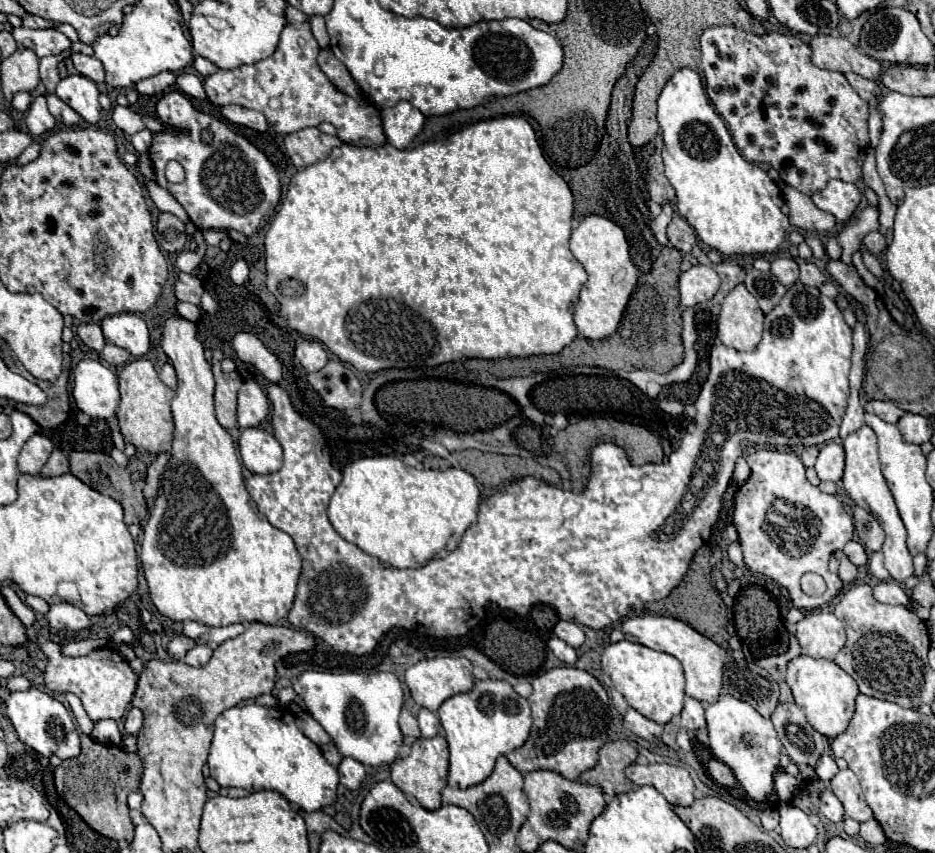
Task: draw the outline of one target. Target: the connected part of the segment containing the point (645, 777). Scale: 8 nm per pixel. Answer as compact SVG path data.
M633 763L625 771L627 779L631 779L635 785L651 785L671 805L691 805L693 803L693 779L685 767L675 767L669 763L657 763L657 765L637 765Z

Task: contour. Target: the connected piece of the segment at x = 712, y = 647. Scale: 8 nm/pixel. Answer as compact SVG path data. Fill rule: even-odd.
M657 615L631 617L623 621L621 631L639 645L677 657L685 669L685 679L687 679L685 693L689 697L701 703L715 703L715 699L719 699L721 689L723 689L723 665L727 659L727 651L723 647L719 647L711 639L703 637L701 633L697 633L695 629L691 629L689 625L673 617L657 617Z

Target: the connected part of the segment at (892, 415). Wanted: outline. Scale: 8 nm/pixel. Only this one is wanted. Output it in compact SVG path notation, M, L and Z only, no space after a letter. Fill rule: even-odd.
M867 401L865 411L875 413L875 415L881 417L885 423L897 423L897 421L905 415L905 411L899 409L893 401Z

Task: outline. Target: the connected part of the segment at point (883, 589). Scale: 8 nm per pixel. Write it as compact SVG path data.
M891 581L891 583L879 583L879 591L877 591L877 601L881 603L889 603L889 605L903 605L911 609L911 597L905 593L905 589Z

